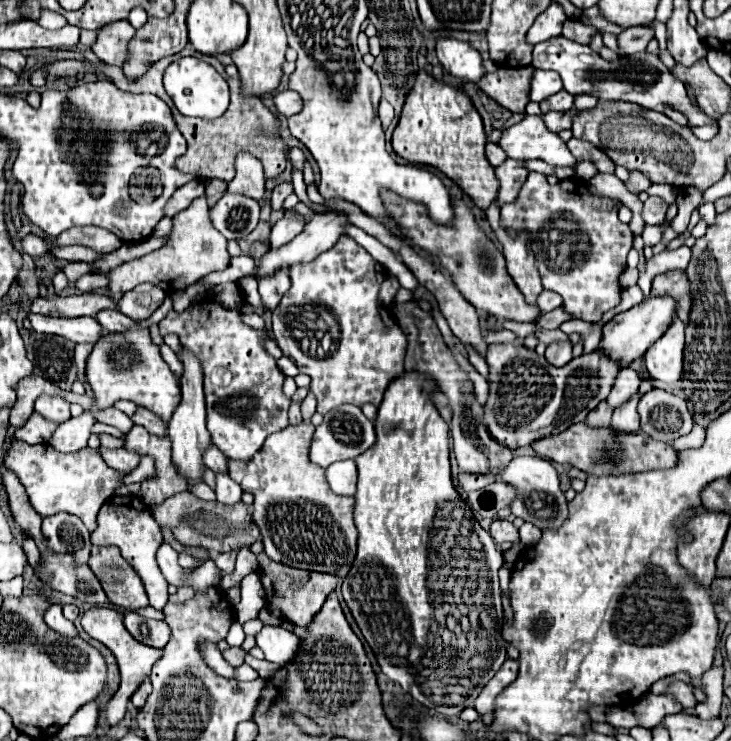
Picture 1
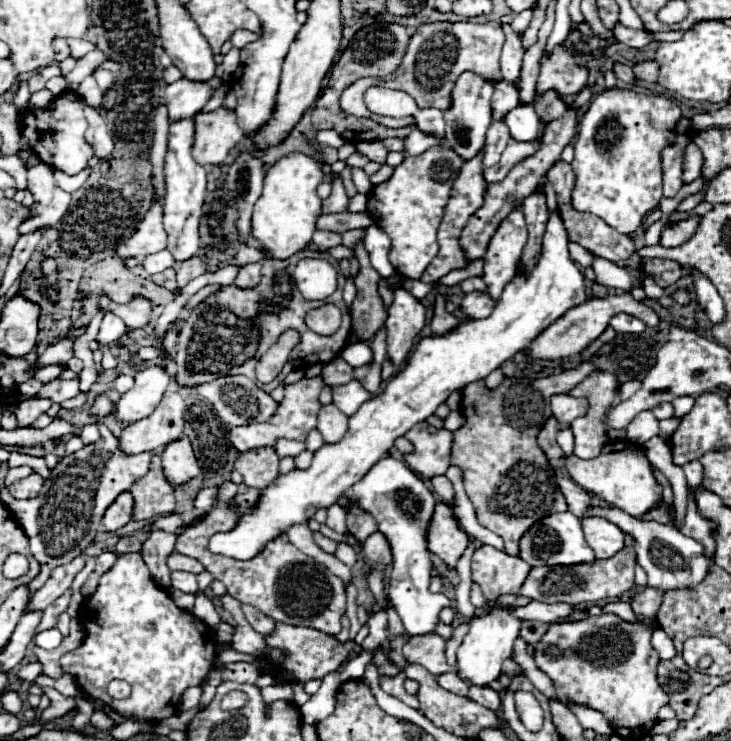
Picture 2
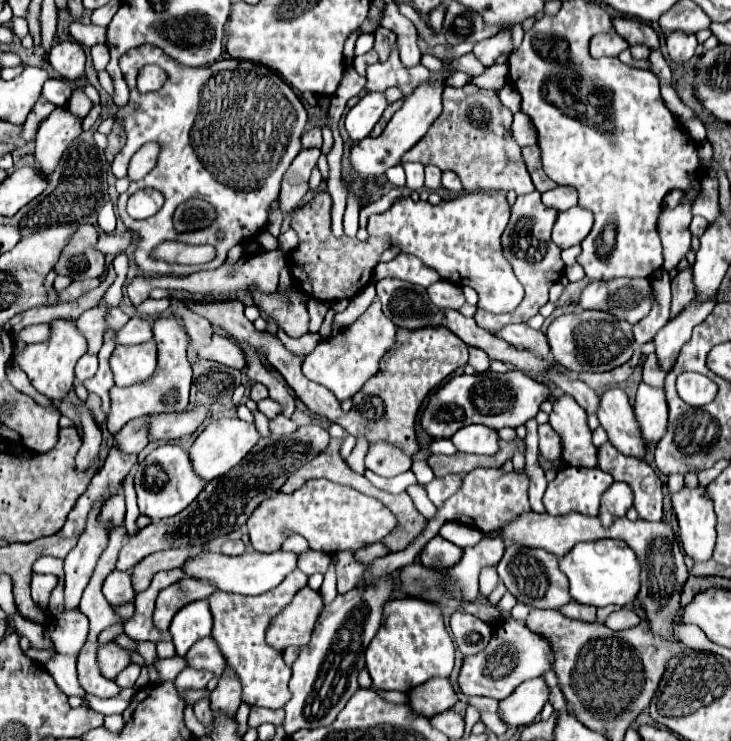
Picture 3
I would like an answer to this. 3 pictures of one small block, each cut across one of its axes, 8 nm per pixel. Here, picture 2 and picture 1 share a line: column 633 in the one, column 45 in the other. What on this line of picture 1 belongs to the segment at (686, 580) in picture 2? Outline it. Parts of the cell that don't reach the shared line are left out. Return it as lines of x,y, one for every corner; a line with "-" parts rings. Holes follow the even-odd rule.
60,512
42,518
42,534
48,540
48,548
54,552
74,554
78,562
88,562
90,556
90,532
80,522
80,518

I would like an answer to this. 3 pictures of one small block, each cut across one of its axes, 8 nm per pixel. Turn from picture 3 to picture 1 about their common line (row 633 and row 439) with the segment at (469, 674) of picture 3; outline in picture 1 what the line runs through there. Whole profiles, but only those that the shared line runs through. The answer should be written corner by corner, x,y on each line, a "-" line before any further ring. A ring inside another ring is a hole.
516,342
490,344
486,362
490,368
490,394
488,404
484,406
484,424
496,442
510,450
530,446
544,434
558,434
568,426
582,422
590,410
608,398
622,368
602,350
582,354
572,358
566,366
554,368
546,362
546,358
536,356
534,350
526,350

